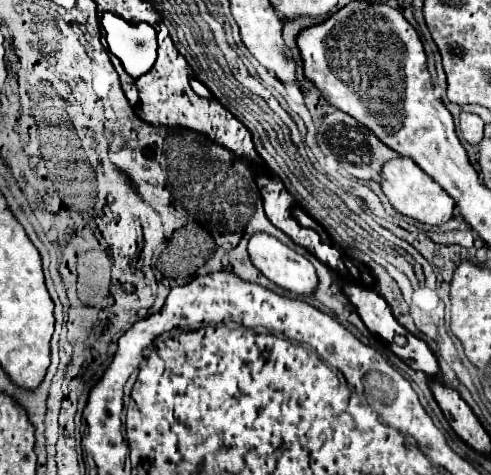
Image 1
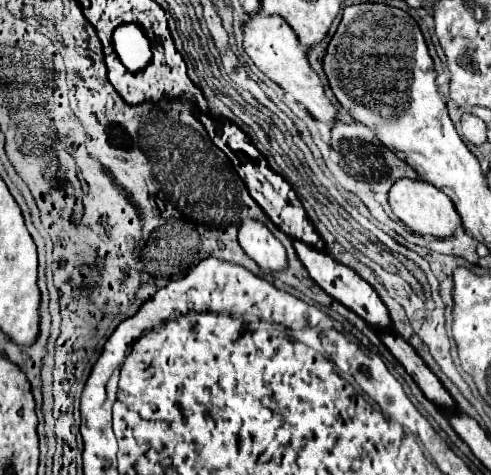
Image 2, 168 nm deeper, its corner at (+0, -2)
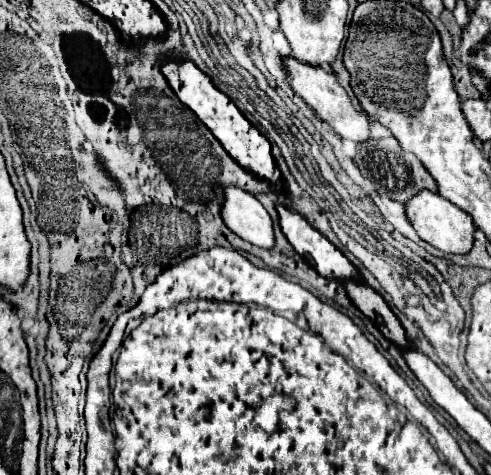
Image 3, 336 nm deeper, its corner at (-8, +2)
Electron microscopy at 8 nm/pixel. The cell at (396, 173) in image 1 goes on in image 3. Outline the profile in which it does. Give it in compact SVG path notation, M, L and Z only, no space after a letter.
M428 190L416 194L410 202L406 202L406 216L410 220L410 224L414 226L416 234L432 244L434 248L446 252L446 254L468 254L472 244L474 244L474 222L472 218L460 210L458 206L454 206L452 202L444 200L440 194L432 194Z

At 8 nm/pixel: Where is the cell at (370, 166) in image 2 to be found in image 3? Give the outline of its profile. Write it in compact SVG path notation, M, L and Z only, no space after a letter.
M382 138L382 140L368 140L368 144L358 144L356 164L364 178L368 178L380 196L388 196L396 202L406 204L412 196L422 190L436 192L436 182L428 174L428 170L416 160L416 156L404 152L396 138Z

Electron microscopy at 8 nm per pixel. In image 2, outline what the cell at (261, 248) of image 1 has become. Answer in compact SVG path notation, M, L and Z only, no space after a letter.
M244 220L238 230L238 242L242 250L266 272L280 272L288 268L286 248L272 232L256 220Z

